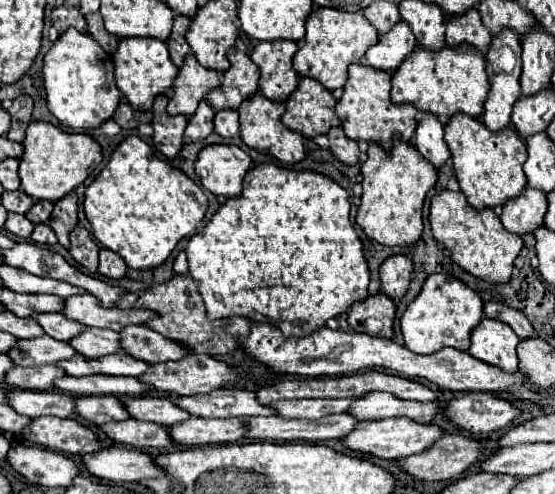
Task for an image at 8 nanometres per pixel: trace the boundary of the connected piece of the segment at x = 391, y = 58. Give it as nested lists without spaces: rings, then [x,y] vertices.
[[[397,21],[389,33],[379,35],[377,43],[371,45],[365,53],[365,59],[369,65],[385,71],[395,71],[401,61],[415,49],[417,39],[413,37],[413,31],[405,21]]]

